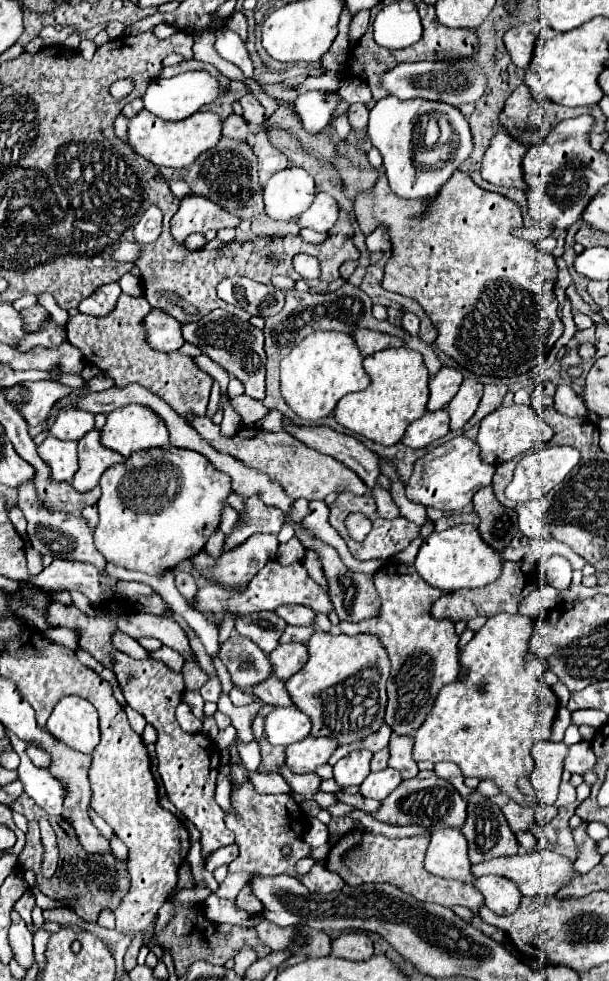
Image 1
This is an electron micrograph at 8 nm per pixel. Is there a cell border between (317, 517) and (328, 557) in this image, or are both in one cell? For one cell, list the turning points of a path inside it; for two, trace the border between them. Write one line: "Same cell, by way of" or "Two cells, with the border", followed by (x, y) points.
Two cells, with the border (302, 522), (303, 526), (310, 530), (317, 538), (323, 539), (323, 542), (334, 546), (341, 560), (351, 570), (373, 575)

